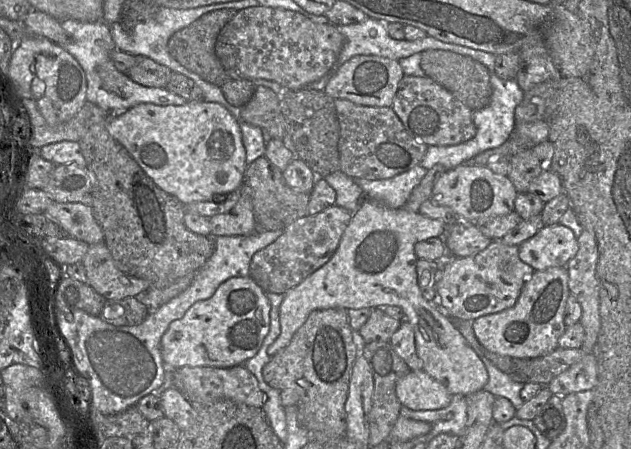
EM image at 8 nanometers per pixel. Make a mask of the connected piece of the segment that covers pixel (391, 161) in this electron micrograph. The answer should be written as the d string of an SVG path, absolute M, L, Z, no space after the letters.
M336 99L335 109L340 126L340 171L349 177L391 178L419 165L425 156L428 146L407 132L391 107L361 106L346 99Z

